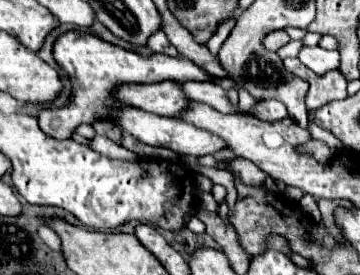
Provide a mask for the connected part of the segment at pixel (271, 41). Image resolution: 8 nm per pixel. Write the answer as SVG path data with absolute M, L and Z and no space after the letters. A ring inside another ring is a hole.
M281 30L281 32L273 32L273 34L269 34L269 36L265 38L263 44L265 44L265 48L269 48L269 50L275 52L275 50L279 50L281 46L285 46L289 40L291 40L291 38L287 36L287 32Z

